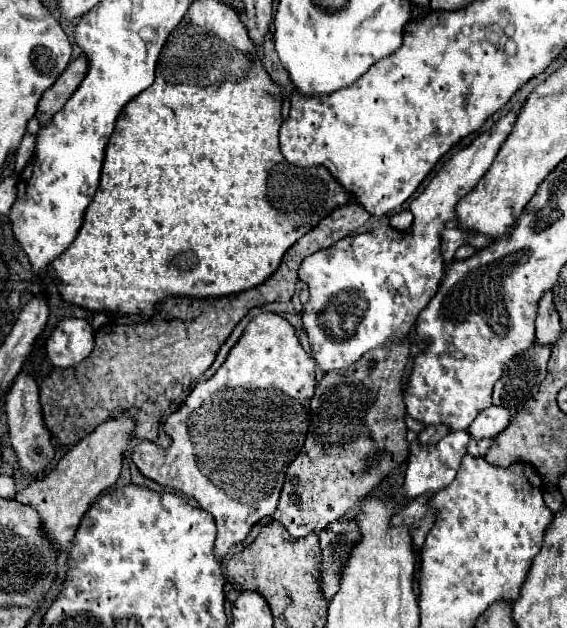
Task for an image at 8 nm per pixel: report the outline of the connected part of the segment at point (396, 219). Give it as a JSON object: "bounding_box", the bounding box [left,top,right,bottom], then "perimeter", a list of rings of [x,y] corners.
{"bounding_box":[390,210,412,230],"perimeter":[[[402,210],[398,214],[394,214],[390,218],[390,224],[396,228],[396,230],[408,230],[412,226],[412,212],[408,210]]]}

